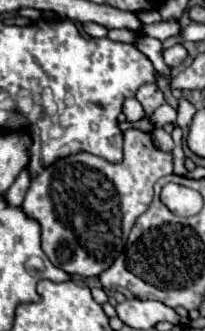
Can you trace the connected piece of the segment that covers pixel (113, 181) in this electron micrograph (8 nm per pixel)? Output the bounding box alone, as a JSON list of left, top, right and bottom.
[21,128,173,276]

